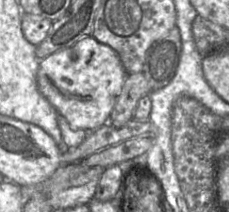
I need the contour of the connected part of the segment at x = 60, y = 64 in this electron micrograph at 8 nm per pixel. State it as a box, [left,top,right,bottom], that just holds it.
[37,36,127,132]

